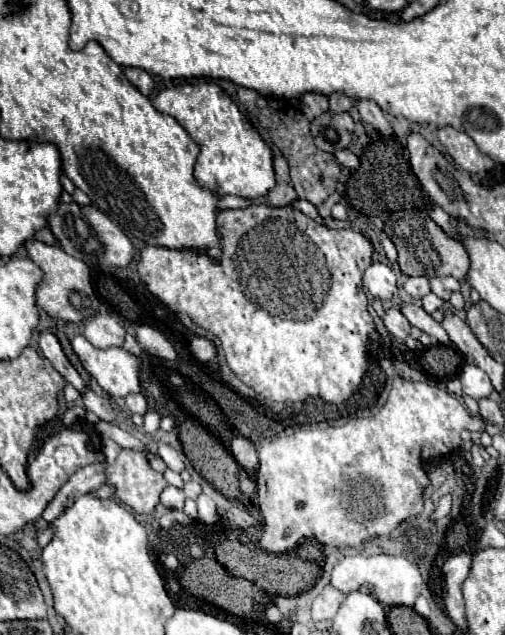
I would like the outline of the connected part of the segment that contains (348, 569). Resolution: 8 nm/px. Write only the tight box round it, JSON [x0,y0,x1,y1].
[331,555,423,607]

